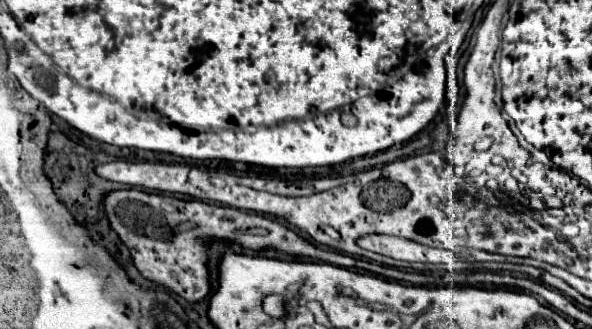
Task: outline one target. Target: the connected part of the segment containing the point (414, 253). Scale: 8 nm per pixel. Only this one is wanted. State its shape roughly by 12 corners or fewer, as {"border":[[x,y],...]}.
{"border":[[368,235],[358,245],[400,261],[434,263],[434,249],[410,239]]}

